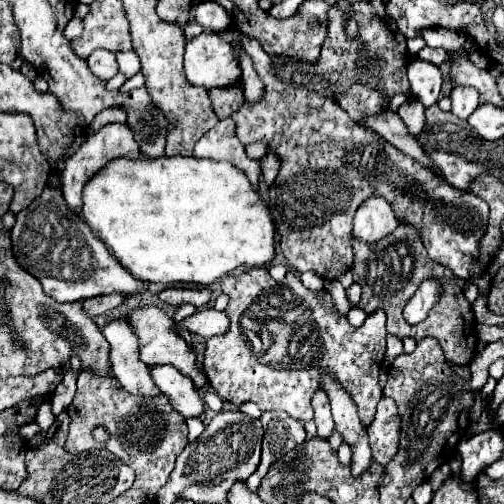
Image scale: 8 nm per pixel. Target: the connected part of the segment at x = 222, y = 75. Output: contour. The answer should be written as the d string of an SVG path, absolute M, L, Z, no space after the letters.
M213 32L199 34L187 42L185 74L191 84L211 88L231 88L243 82L239 60L233 48Z

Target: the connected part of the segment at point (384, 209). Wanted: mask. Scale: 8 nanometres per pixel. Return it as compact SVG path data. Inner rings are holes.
M375 194L357 208L353 234L363 242L377 242L383 236L391 234L397 226L399 220L395 218L391 202Z

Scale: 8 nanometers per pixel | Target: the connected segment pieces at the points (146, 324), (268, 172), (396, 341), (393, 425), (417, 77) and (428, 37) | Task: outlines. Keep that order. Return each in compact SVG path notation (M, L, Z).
M145 306L145 308L137 308L131 312L129 316L137 336L139 336L139 344L141 344L141 360L151 366L151 364L171 364L175 366L179 372L183 372L185 376L191 378L191 382L195 384L195 388L205 388L209 386L209 380L205 376L205 372L201 372L201 368L197 366L197 354L193 344L185 342L175 330L173 330L173 320L159 308L155 306Z
M268 153L265 155L260 162L262 176L268 185L272 185L279 173L280 160L273 154Z
M387 334L386 337L386 353L383 359L385 366L391 366L393 360L403 353L403 343L398 337Z
M381 398L375 420L367 428L375 462L385 466L397 454L399 432L401 432L401 424L399 424L397 406L393 404L391 398Z
M415 58L409 62L407 70L409 70L409 82L411 82L413 96L419 102L423 102L425 108L435 104L439 98L441 84L443 84L439 68L435 64L427 64L425 60Z
M423 28L421 36L429 46L433 46L433 48L439 46L439 48L445 48L447 52L461 50L465 44L465 34L455 32L451 28Z

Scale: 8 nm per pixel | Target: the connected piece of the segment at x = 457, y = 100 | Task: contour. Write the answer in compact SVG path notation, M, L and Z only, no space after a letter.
M455 86L451 92L451 112L463 120L467 120L479 108L479 92L475 88Z

